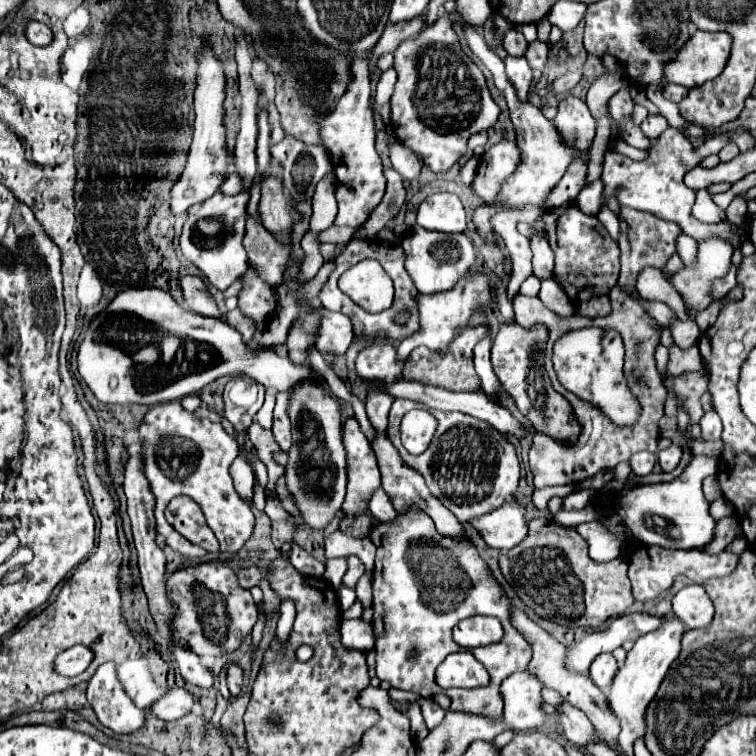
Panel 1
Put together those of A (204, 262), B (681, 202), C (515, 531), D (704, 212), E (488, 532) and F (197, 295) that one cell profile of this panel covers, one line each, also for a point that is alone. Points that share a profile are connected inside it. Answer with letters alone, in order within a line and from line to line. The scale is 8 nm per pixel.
A
B
C E
D
F

